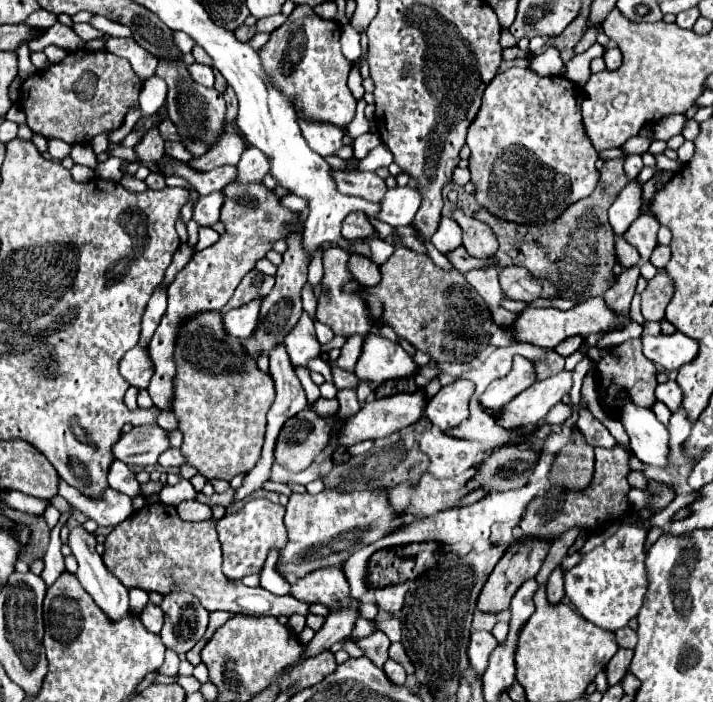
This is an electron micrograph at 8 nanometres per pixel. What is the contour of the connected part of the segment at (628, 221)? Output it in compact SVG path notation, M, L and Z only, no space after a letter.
M631 182L625 190L621 190L617 200L609 208L609 224L613 228L613 234L617 234L617 236L625 234L629 230L629 226L633 224L633 220L637 220L637 216L641 214L639 212L639 206L641 206L639 194L641 194L641 188L635 182Z

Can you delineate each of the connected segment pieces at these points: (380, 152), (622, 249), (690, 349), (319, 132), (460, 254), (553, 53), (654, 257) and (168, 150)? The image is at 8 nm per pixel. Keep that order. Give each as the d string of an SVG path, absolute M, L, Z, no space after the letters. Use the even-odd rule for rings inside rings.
M381 143L359 162L357 170L375 171L380 167L388 167L393 161L393 154L389 151L385 144Z
M623 238L615 240L615 260L627 268L627 266L635 266L639 264L639 254L637 250L633 250L633 246L629 246L629 242L625 242Z
M675 332L671 336L643 336L643 354L669 370L679 370L679 366L691 362L697 356L697 342L691 338L685 338L681 332Z
M301 114L299 118L299 128L303 138L309 142L309 148L321 156L331 156L335 154L335 150L339 150L343 132L339 126L331 124L331 122L315 122L315 120L305 120L305 116Z
M459 246L457 250L453 250L453 254L449 254L449 260L451 260L451 264L453 264L459 272L463 272L463 274L467 274L467 272L473 270L473 268L485 268L485 266L495 266L495 264L497 264L493 256L487 258L487 260L477 260L477 258L469 256L469 254L463 250L463 246Z
M549 46L543 54L531 58L531 66L529 68L533 68L533 72L539 72L543 76L557 74L557 54L559 54L559 50Z
M657 246L655 250L653 250L653 254L649 256L649 262L657 268L657 270L661 270L667 262L671 260L671 250L669 250L669 246Z
M165 142L165 154L177 160L188 162L193 157L180 142Z

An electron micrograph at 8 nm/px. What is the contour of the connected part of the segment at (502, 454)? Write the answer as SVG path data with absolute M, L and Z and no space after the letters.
M515 444L495 450L477 470L473 480L479 488L491 488L493 492L505 492L527 484L535 470L533 452L521 450Z

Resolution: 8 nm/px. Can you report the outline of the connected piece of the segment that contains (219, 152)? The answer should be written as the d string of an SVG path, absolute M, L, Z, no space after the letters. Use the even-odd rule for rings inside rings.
M227 86L223 98L227 102L223 138L217 138L215 146L211 146L211 150L207 150L207 154L203 154L201 158L193 158L189 162L191 168L197 170L197 172L199 170L201 172L209 172L211 168L225 166L225 164L237 164L239 158L241 158L241 154L247 148L245 140L233 130L233 120L235 120L235 112L237 112L237 96L235 96L235 92L233 92L231 86Z

